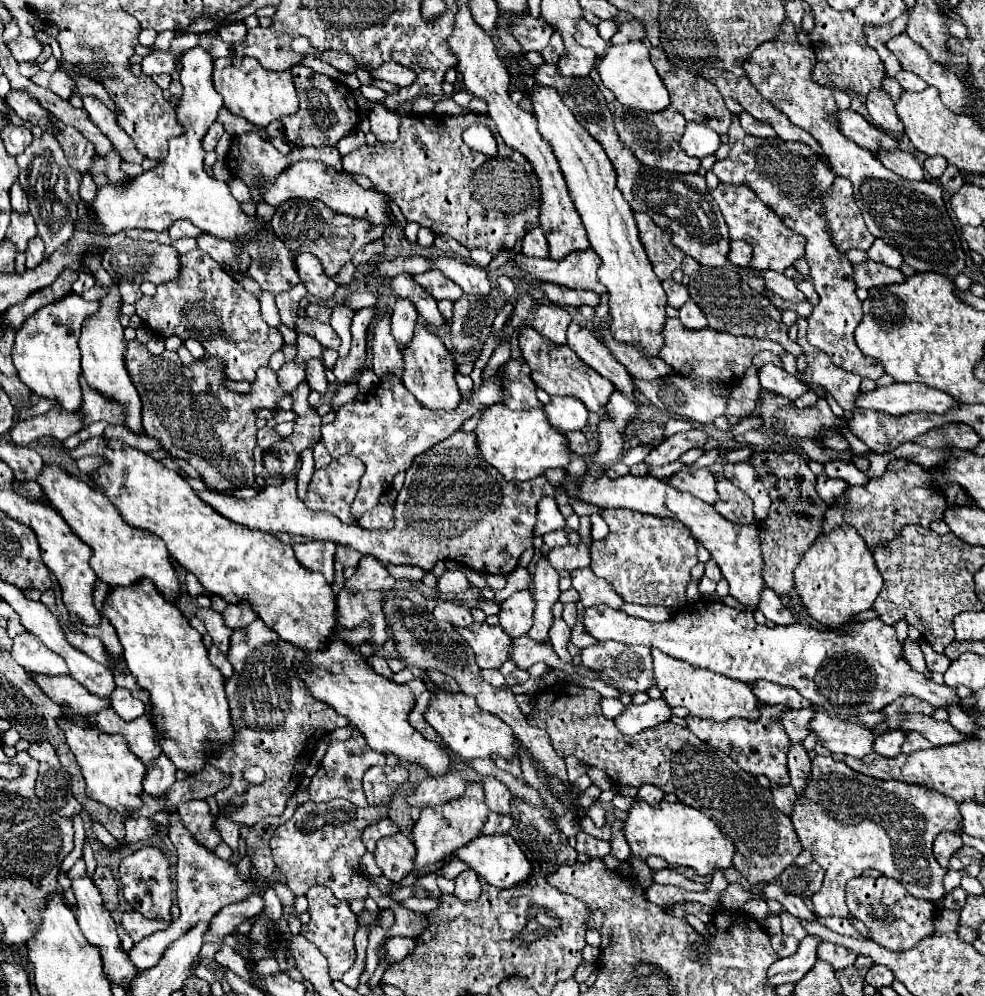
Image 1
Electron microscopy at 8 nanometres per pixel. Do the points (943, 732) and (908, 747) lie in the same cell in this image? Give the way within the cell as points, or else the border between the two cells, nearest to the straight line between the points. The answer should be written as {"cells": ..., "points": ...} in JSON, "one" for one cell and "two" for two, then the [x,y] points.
{"cells":"two","points":[[906,734],[909,733],[909,731],[915,730],[916,732],[919,732],[923,737],[925,737],[925,739],[928,739],[933,744],[933,747]]}

